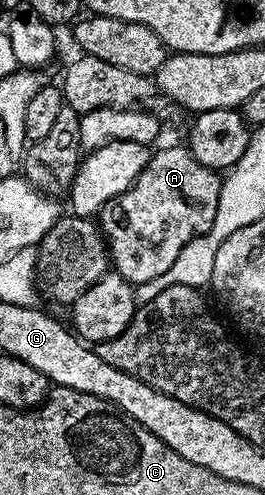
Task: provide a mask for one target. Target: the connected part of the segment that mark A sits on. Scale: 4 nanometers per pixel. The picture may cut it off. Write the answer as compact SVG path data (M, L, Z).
M187 147L153 151L150 162L142 170L142 174L138 174L135 182L122 194L106 202L98 213L98 225L104 233L110 253L110 264L115 272L133 286L150 282L158 278L158 274L166 274L166 270L174 266L174 258L182 254L182 246L210 230L218 208L220 181L221 177L213 169L202 166L202 162L193 158Z

